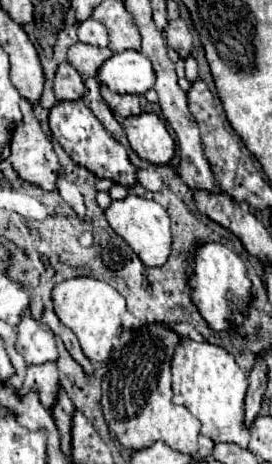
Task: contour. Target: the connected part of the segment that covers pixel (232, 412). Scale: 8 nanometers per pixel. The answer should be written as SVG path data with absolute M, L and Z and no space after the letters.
M181 338L171 360L173 402L185 406L199 422L201 434L213 442L233 442L241 448L249 444L249 430L243 428L243 400L247 392L247 374L237 366L231 352L209 342Z

